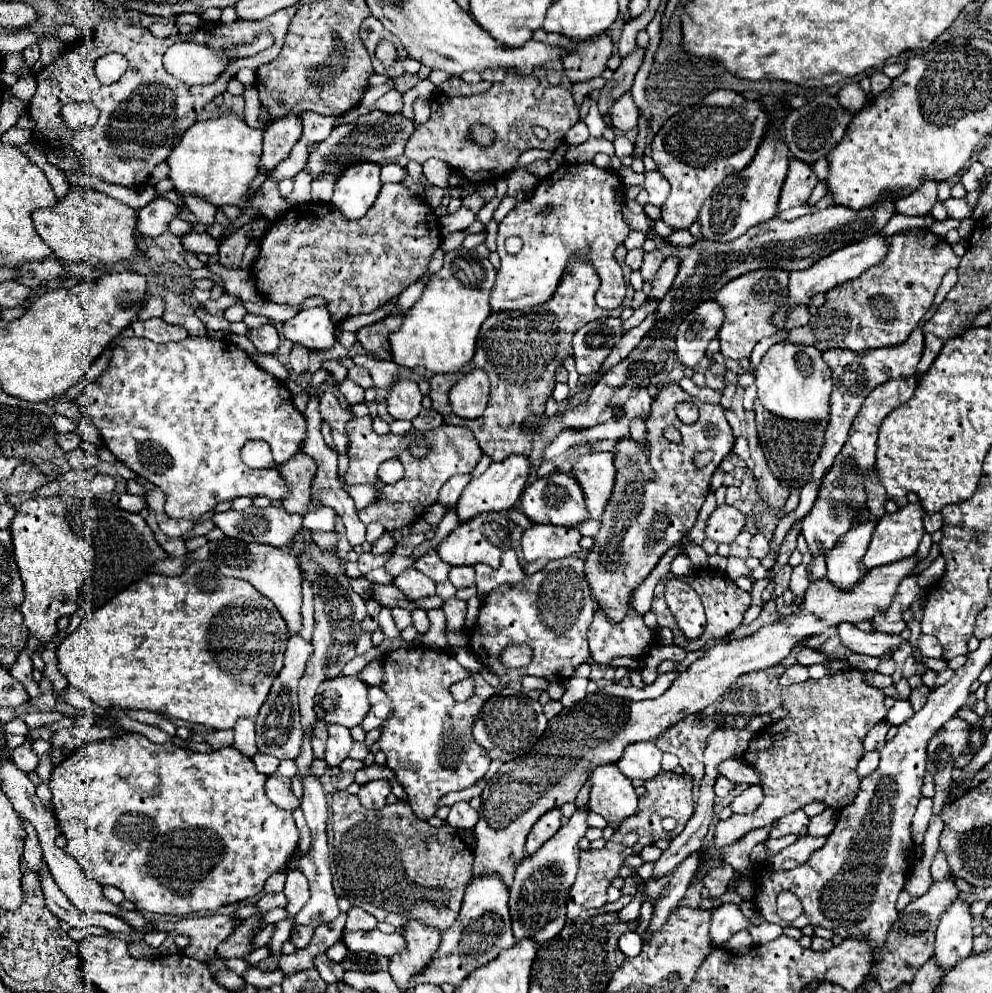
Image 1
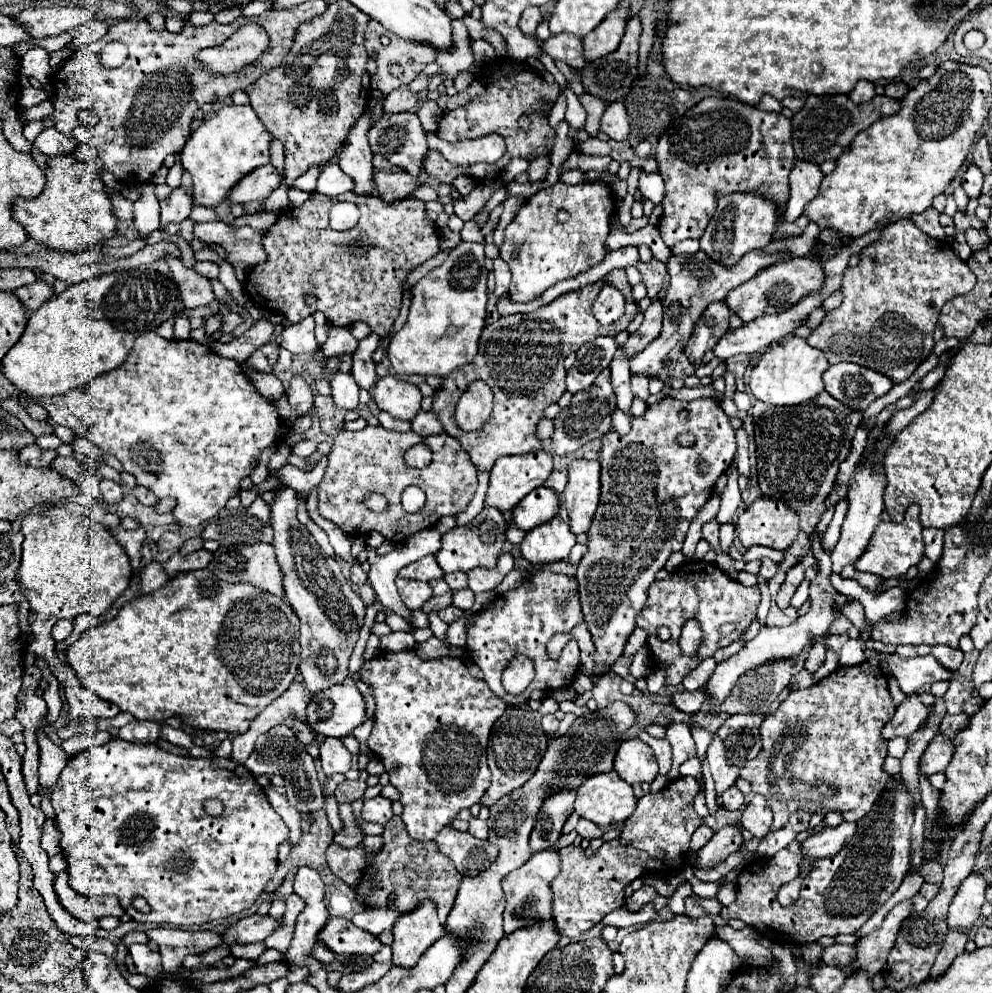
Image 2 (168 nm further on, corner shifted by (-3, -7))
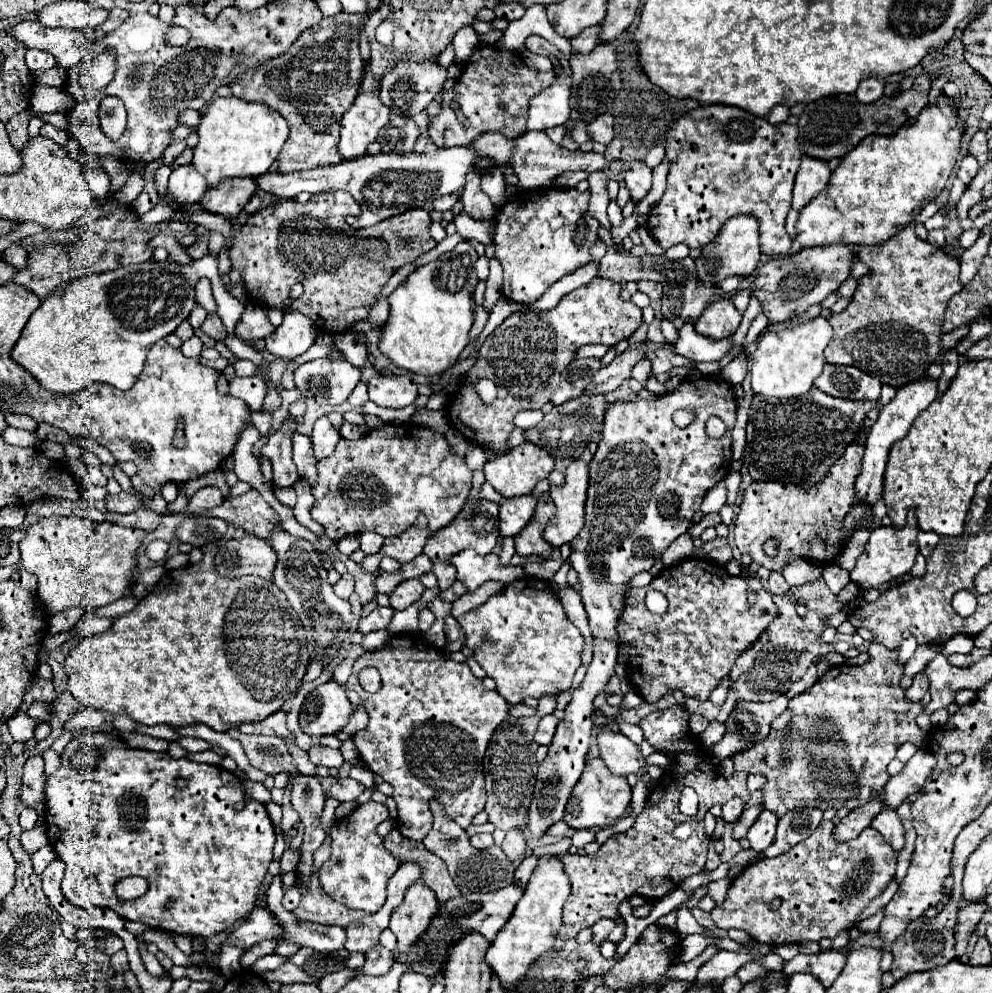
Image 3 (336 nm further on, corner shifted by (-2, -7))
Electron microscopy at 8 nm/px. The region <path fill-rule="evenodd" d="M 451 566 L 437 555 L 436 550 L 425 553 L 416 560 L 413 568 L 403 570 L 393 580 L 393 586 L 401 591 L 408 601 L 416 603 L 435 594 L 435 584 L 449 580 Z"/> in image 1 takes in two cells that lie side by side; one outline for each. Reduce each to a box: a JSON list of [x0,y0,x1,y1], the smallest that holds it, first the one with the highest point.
[[414,550,451,584],[392,567,436,603]]

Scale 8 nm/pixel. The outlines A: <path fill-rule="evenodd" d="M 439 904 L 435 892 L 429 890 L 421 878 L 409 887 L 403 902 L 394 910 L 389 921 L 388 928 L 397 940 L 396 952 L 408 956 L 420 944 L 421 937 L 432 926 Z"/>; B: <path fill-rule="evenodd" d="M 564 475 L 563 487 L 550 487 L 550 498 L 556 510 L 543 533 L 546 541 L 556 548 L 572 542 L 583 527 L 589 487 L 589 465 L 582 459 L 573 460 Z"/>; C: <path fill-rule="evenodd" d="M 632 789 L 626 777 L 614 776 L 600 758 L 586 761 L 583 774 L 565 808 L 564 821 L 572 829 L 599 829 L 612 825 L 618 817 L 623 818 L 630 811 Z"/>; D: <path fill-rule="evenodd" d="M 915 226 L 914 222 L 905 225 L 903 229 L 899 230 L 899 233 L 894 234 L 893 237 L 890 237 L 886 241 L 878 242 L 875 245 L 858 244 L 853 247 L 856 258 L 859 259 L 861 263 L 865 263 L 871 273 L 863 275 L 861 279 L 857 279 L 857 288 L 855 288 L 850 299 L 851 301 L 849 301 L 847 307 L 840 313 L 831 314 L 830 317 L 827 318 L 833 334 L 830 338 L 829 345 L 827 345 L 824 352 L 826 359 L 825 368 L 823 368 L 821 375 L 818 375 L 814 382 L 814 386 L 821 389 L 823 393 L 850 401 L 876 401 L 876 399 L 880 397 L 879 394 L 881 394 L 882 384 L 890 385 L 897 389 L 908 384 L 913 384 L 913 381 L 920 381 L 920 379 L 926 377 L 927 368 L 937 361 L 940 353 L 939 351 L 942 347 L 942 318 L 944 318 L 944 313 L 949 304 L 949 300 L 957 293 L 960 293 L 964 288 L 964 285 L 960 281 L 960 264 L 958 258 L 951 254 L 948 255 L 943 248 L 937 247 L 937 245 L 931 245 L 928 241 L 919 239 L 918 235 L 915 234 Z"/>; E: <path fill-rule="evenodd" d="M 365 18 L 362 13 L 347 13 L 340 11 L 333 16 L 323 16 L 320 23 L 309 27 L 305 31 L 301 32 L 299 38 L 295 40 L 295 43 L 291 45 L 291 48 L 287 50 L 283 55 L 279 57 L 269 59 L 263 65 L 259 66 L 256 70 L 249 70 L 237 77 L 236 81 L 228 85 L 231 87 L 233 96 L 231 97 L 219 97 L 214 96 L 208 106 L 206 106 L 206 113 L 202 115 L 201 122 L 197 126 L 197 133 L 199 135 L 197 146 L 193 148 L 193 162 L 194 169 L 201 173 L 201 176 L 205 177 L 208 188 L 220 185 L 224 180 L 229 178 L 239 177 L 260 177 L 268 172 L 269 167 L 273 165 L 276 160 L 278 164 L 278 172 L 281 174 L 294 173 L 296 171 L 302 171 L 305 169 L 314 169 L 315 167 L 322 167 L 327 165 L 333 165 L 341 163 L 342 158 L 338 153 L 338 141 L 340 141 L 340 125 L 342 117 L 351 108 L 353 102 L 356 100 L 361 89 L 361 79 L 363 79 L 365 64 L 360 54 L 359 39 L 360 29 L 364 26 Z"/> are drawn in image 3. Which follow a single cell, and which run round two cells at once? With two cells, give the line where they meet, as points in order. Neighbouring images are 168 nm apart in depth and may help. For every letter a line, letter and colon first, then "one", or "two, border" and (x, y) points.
A: one
B: one
C: one
D: two, border (826, 363), (851, 364), (874, 376), (881, 384)
E: two, border (233, 96), (254, 102), (263, 102), (287, 123), (288, 134), (277, 153), (276, 160)

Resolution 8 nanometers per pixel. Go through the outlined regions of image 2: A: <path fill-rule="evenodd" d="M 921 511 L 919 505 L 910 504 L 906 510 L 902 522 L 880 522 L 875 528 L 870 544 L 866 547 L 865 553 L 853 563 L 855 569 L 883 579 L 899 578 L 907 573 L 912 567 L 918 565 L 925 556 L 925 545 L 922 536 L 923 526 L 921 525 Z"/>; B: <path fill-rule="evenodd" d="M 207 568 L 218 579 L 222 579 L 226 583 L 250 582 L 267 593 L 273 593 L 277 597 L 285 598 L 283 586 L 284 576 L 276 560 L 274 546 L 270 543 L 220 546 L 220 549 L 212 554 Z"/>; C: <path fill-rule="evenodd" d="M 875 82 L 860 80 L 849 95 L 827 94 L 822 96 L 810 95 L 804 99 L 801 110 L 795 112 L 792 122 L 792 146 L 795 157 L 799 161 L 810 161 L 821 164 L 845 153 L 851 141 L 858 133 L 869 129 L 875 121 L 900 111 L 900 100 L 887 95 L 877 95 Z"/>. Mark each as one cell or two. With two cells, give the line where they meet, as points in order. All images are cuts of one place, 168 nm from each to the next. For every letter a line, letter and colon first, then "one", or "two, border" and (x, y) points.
A: one
B: one
C: two, border (849, 95), (849, 98), (856, 103), (865, 102), (876, 95)

